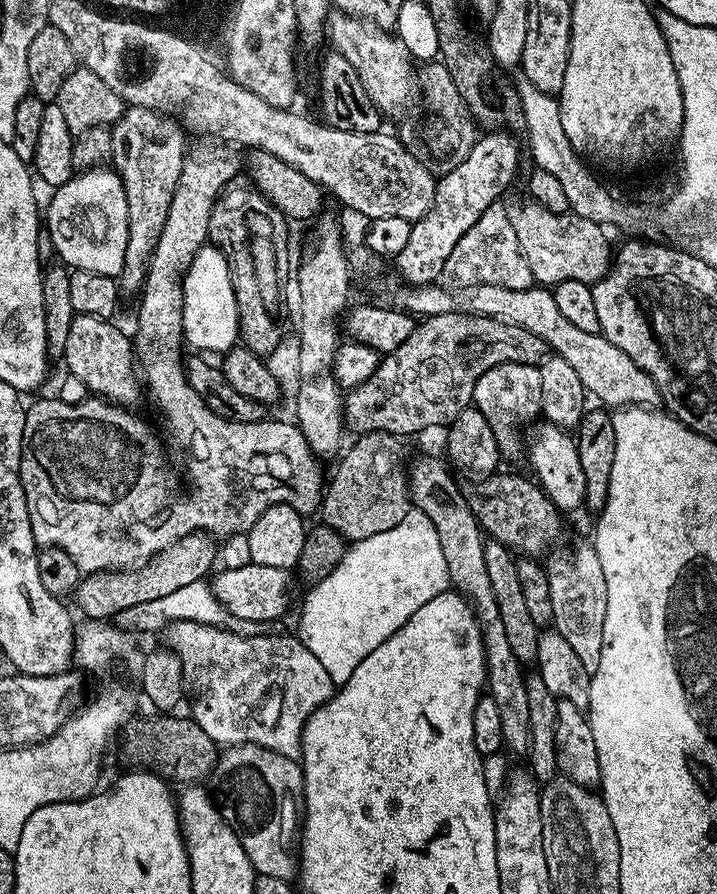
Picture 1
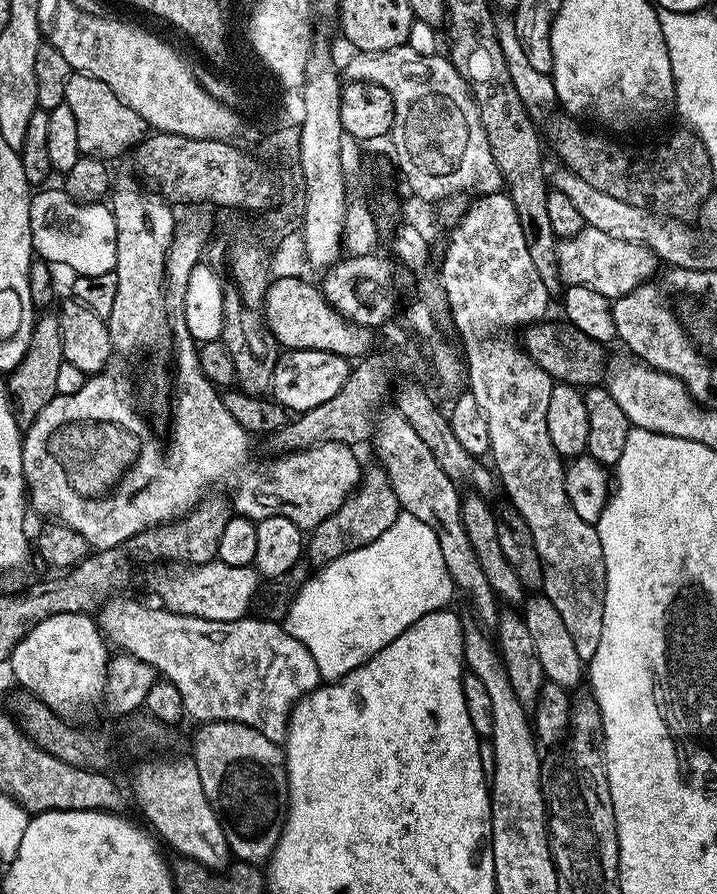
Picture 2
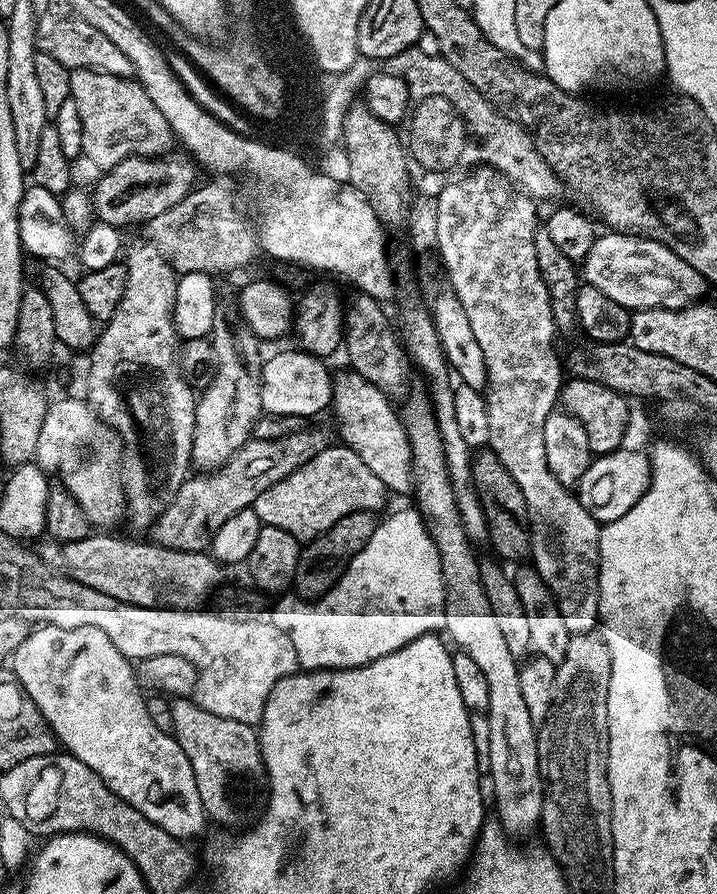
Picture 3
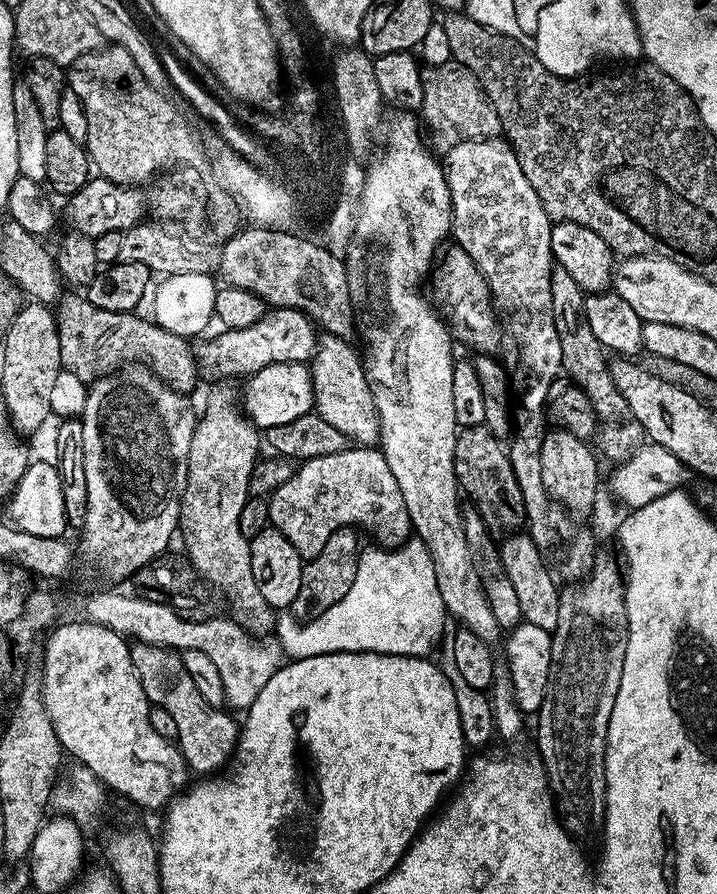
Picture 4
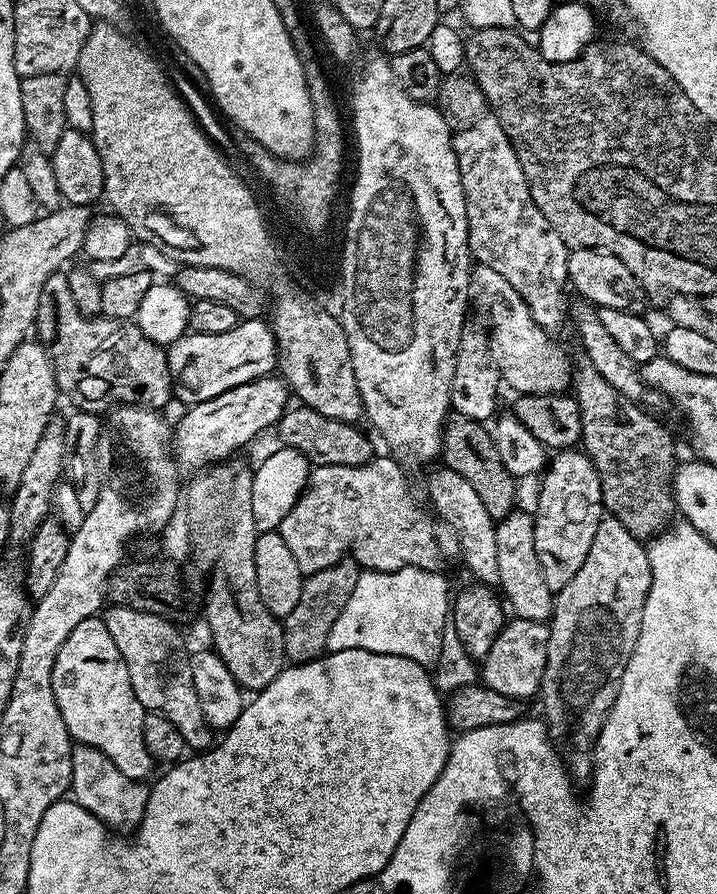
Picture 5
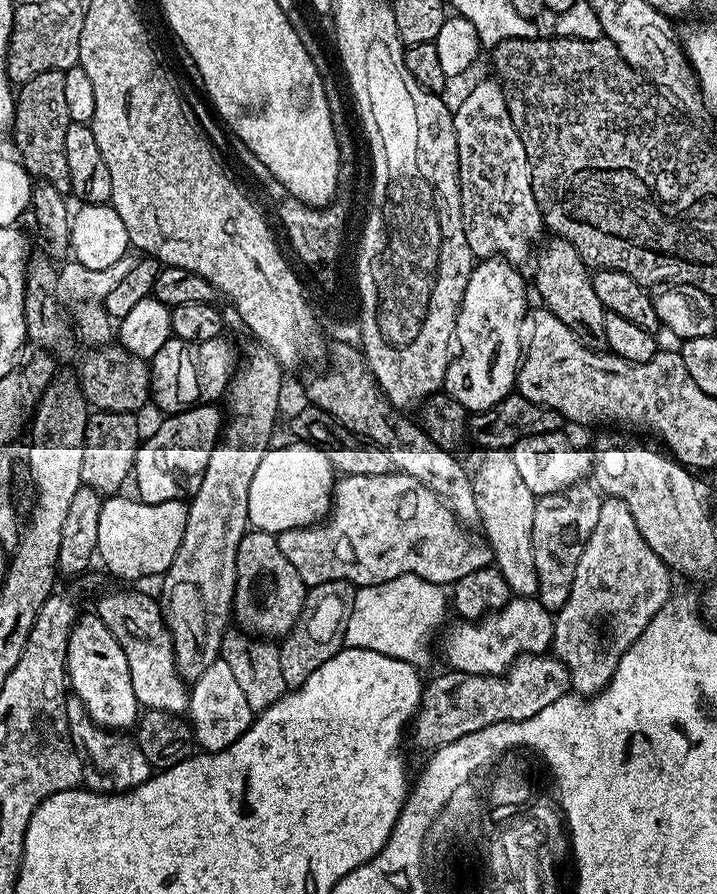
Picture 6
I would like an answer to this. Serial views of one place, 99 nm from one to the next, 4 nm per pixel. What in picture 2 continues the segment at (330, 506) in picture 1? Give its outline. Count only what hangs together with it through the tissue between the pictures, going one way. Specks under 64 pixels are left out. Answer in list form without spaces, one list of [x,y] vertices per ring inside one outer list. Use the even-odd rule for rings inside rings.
[[[379,466],[363,469],[360,482],[355,492],[347,496],[338,510],[326,518],[326,522],[318,522],[316,528],[311,529],[306,540],[306,559],[313,566],[323,566],[334,562],[334,558],[342,558],[350,550],[358,550],[374,538],[386,534],[401,514],[401,506],[394,494],[394,486],[390,486],[390,478],[386,470]]]

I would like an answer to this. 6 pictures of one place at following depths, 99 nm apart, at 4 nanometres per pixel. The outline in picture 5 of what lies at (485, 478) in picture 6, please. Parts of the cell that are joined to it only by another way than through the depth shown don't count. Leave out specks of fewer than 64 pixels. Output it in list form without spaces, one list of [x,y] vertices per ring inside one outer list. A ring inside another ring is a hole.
[[[514,510],[496,526],[498,588],[515,619],[547,621],[552,614],[554,594],[543,581],[535,553],[533,515],[520,511]]]

